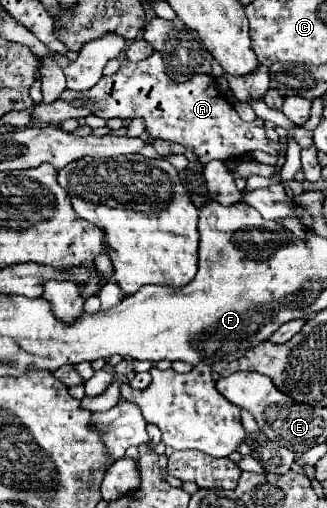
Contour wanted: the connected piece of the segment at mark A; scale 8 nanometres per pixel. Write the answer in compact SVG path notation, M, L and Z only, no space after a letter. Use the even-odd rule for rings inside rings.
M152 53L148 59L138 63L124 59L118 73L112 77L102 77L96 87L88 91L66 89L52 105L40 103L34 107L34 119L44 123L62 123L70 117L78 119L88 115L96 115L102 119L140 117L150 139L180 143L186 149L192 149L202 165L212 159L240 159L242 155L248 155L256 149L278 155L266 143L266 127L262 119L256 119L252 123L242 121L236 109L222 97L216 81L210 75L194 75L186 83L172 83L170 77L164 73L164 61L160 59L160 53Z

